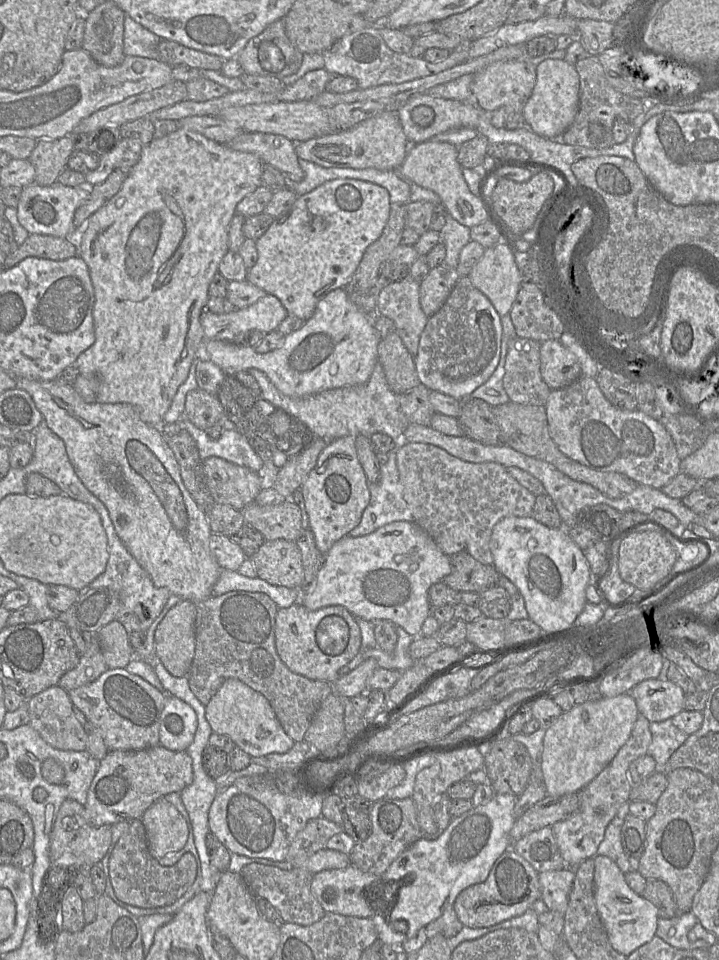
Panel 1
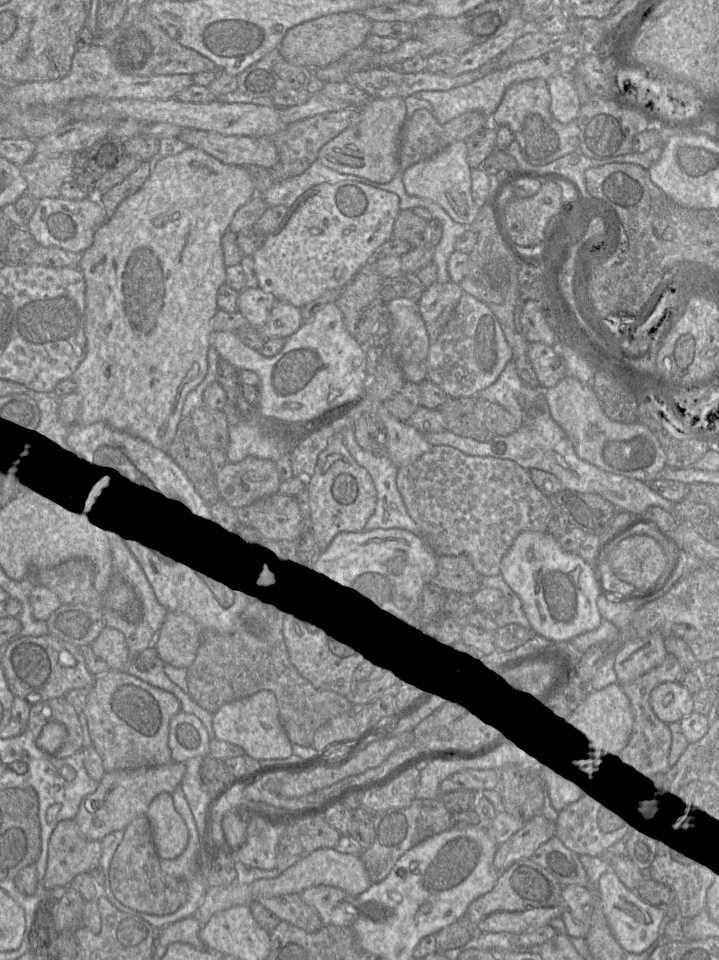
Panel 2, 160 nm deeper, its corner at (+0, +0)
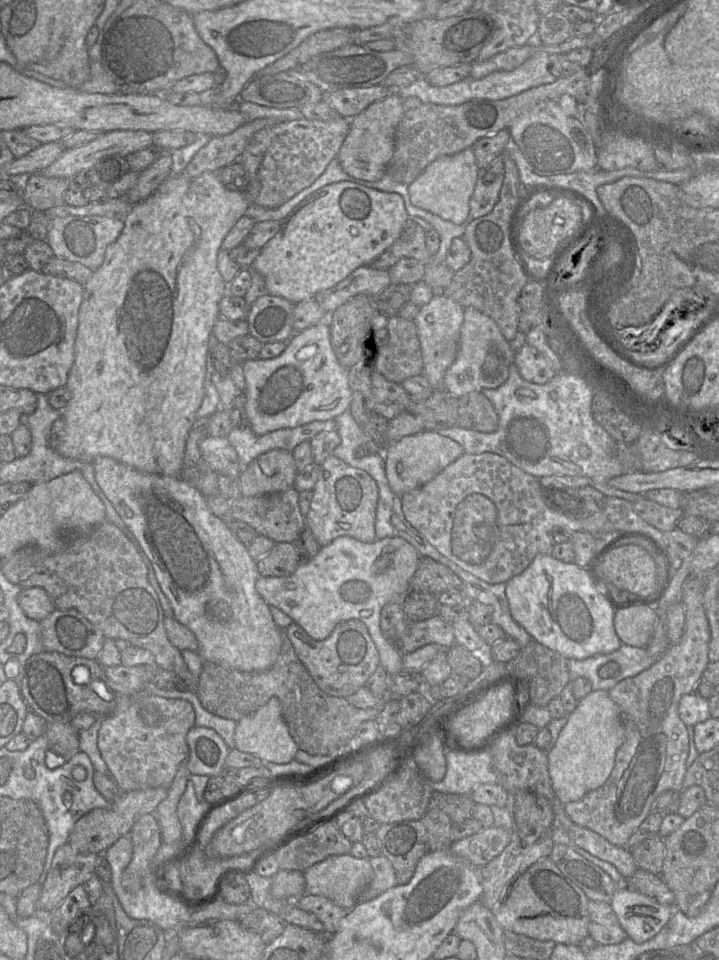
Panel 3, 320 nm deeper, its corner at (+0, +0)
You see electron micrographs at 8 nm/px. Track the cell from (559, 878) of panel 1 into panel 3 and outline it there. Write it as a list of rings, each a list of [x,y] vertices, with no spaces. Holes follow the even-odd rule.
[[[589,901],[589,938],[598,944],[618,944],[627,937],[610,903]]]

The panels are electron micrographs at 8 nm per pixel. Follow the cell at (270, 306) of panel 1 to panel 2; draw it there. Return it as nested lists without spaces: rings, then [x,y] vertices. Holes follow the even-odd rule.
[[[275,301],[267,322],[257,330],[266,339],[274,337],[287,339],[302,325],[300,308],[288,302]]]

